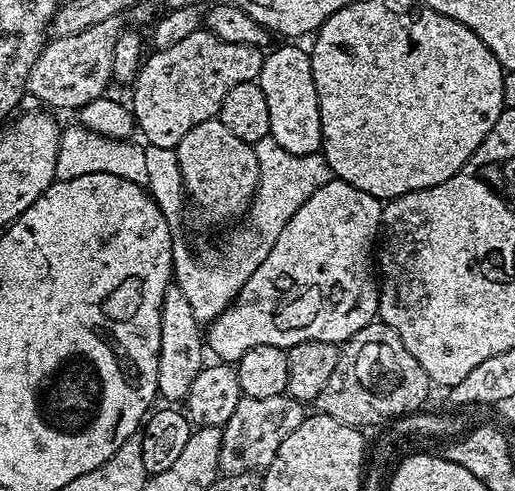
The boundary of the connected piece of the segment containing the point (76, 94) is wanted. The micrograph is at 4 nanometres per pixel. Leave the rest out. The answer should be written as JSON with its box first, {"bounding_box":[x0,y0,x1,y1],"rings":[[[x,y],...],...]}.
{"bounding_box":[28,17,123,111],"rings":[[[121,17],[103,19],[103,23],[95,23],[87,27],[87,31],[79,31],[66,37],[54,36],[45,46],[45,50],[35,59],[35,67],[31,67],[28,96],[33,97],[42,106],[53,109],[73,109],[79,111],[87,103],[106,96],[108,85],[113,81],[112,56],[116,40],[119,39],[123,23]]]}

